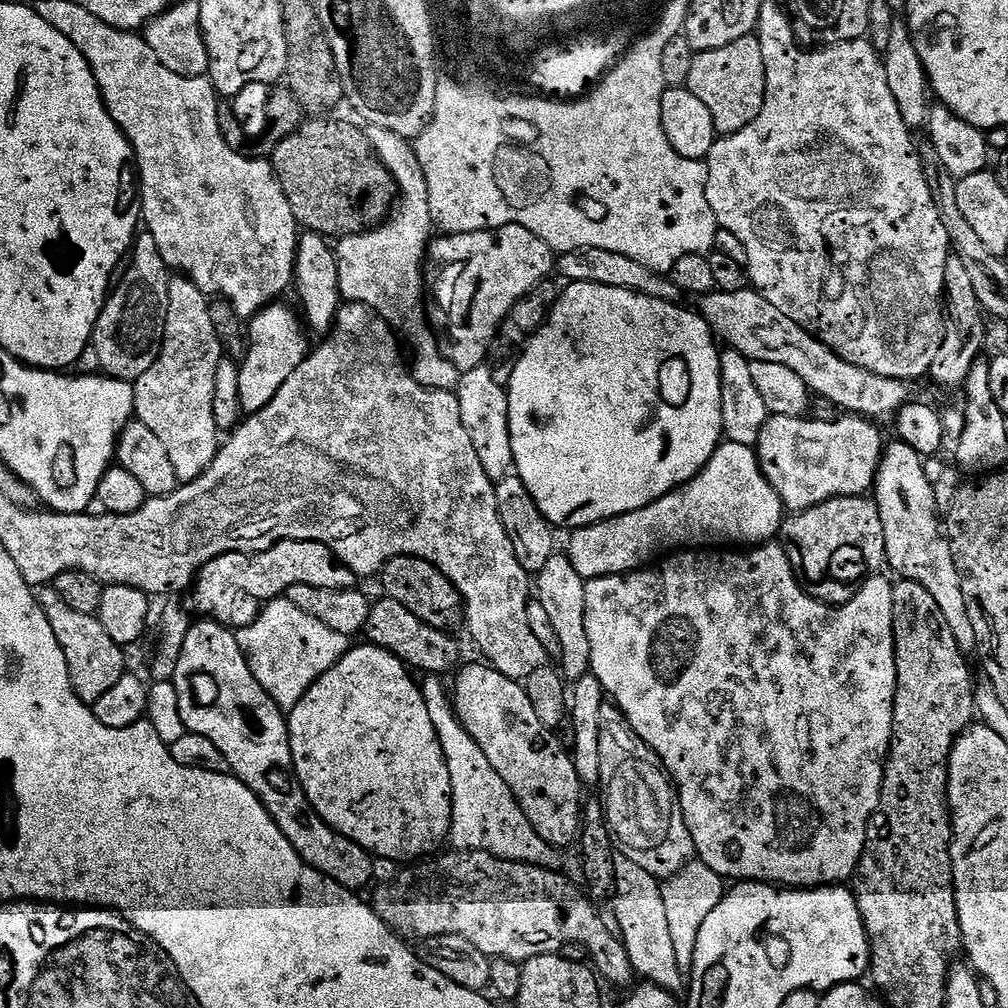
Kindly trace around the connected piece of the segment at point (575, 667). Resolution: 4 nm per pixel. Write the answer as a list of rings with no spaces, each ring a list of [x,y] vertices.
[[[562,552],[553,553],[542,570],[536,574],[534,590],[556,632],[562,650],[561,675],[575,682],[591,671],[590,644],[585,628],[585,580],[574,570],[572,561]]]

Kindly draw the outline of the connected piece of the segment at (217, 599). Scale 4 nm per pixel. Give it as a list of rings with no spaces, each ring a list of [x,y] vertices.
[[[283,540],[264,552],[231,552],[214,558],[194,577],[192,604],[201,617],[239,630],[259,618],[264,605],[283,597],[292,586],[312,586],[332,592],[355,589],[358,578],[337,560],[325,544],[305,540]]]

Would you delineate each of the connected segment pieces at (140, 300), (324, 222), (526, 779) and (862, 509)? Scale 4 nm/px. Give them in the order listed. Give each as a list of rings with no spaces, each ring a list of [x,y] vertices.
[[[141,231],[135,237],[134,247],[131,249],[132,265],[123,269],[118,283],[111,289],[110,295],[104,302],[104,308],[100,312],[98,322],[92,331],[90,341],[91,351],[96,351],[96,360],[101,364],[103,375],[112,376],[115,380],[135,382],[142,378],[150,366],[154,365],[160,356],[160,348],[163,346],[163,334],[166,330],[167,320],[167,296],[168,283],[170,281],[170,269],[165,264],[162,254],[156,245],[157,239],[151,231]]]
[[[308,118],[279,144],[271,149],[270,161],[276,169],[282,190],[293,208],[301,229],[316,232],[325,238],[343,238],[376,229],[392,215],[398,200],[398,189],[392,172],[386,168],[368,140],[363,127],[355,128],[344,120]]]
[[[481,663],[468,664],[455,673],[455,676],[457,675],[456,688],[454,684],[456,716],[474,738],[474,742],[478,742],[490,766],[494,766],[494,770],[498,770],[506,786],[510,786],[510,790],[520,804],[520,809],[526,814],[526,818],[534,826],[538,835],[557,850],[563,850],[567,844],[575,845],[582,829],[582,797],[580,798],[582,781],[576,769],[573,753],[567,747],[564,749],[560,745],[559,738],[556,737],[557,733],[540,721],[528,697],[527,687],[519,679],[507,677],[487,663]]]
[[[862,495],[862,496],[836,496],[834,499],[827,500],[824,503],[820,503],[816,507],[808,508],[806,511],[802,513],[795,513],[792,517],[785,519],[784,523],[781,525],[781,535],[785,541],[791,540],[804,540],[804,542],[808,542],[806,546],[802,546],[802,548],[808,548],[808,550],[804,550],[804,556],[808,556],[808,562],[828,562],[828,558],[830,558],[830,552],[832,552],[832,558],[836,556],[836,552],[852,552],[852,554],[846,554],[848,556],[848,570],[844,570],[842,566],[846,564],[846,558],[842,560],[842,558],[834,558],[832,562],[838,562],[836,566],[840,566],[840,568],[836,568],[834,564],[832,564],[832,568],[834,568],[834,572],[836,572],[836,576],[840,574],[840,578],[842,580],[852,580],[852,576],[856,578],[856,576],[860,576],[864,570],[866,570],[866,564],[870,562],[870,568],[872,566],[877,566],[878,569],[882,570],[885,565],[886,560],[880,557],[880,554],[885,554],[885,530],[882,526],[882,518],[881,512],[877,508],[877,504],[873,497]]]

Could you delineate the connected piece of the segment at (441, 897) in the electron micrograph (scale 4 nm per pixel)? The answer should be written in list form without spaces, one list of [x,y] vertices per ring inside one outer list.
[[[448,850],[445,856],[421,859],[399,873],[395,880],[379,885],[370,903],[377,916],[386,922],[397,936],[421,942],[431,936],[461,935],[472,942],[482,954],[497,960],[523,962],[539,956],[550,956],[564,950],[567,944],[585,944],[596,959],[594,968],[605,981],[628,984],[634,977],[628,945],[600,917],[597,905],[585,889],[566,878],[563,871],[554,872],[542,864],[523,864],[517,860],[503,860],[489,852]]]

